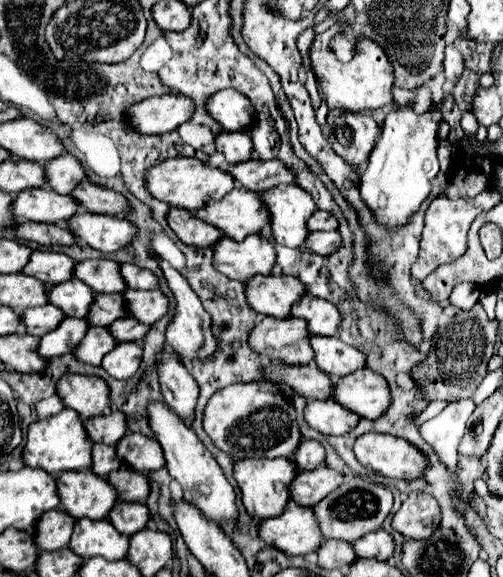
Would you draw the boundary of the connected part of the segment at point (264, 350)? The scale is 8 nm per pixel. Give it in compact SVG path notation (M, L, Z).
M265 316L261 322L255 324L255 328L251 328L249 332L249 346L257 352L257 354L265 354L271 360L283 360L287 364L309 364L313 360L313 352L311 346L307 346L307 326L305 320L299 318L273 318L273 316Z

